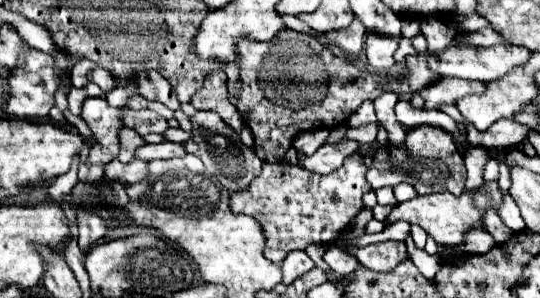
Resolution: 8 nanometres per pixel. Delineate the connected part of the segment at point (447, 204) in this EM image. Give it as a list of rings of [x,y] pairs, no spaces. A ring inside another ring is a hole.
[[[488,181],[474,191],[464,191],[460,197],[456,197],[452,193],[430,193],[424,197],[414,197],[406,203],[398,203],[392,209],[392,213],[388,215],[386,223],[396,223],[398,219],[404,219],[412,225],[424,227],[428,231],[428,235],[432,235],[436,239],[436,243],[456,245],[466,239],[470,229],[486,229],[482,225],[482,213],[488,209],[498,211],[502,205],[502,199],[504,199],[504,193],[502,193],[498,181]]]

